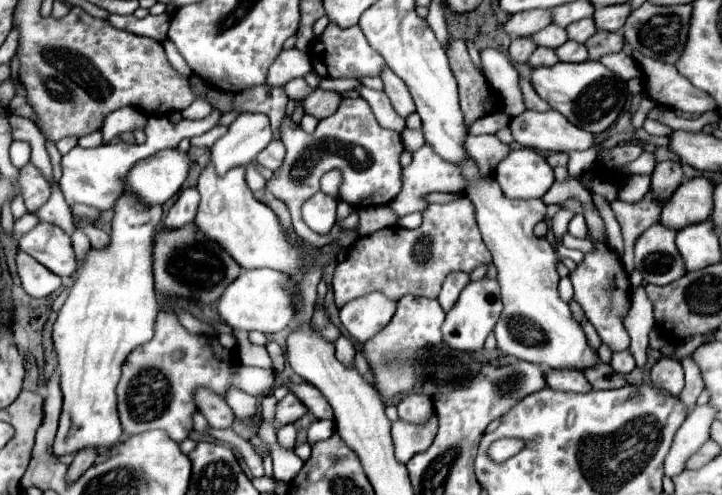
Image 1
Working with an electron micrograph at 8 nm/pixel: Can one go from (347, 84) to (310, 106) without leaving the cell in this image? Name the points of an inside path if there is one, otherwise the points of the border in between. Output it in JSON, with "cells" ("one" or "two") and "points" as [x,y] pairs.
{"cells":"two","points":[[319,87],[323,90],[333,90],[336,92],[340,91],[342,94]]}

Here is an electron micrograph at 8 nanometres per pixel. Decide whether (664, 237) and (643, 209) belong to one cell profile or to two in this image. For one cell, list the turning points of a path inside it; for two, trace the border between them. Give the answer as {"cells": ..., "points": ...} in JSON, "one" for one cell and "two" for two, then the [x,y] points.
{"cells":"two","points":[[635,269],[634,244],[636,243],[637,237],[640,237],[640,234],[648,230],[650,226],[659,223]]}

